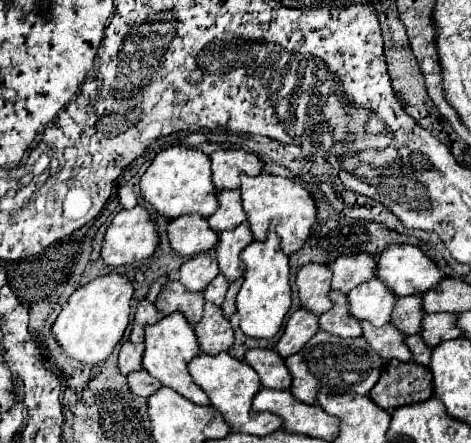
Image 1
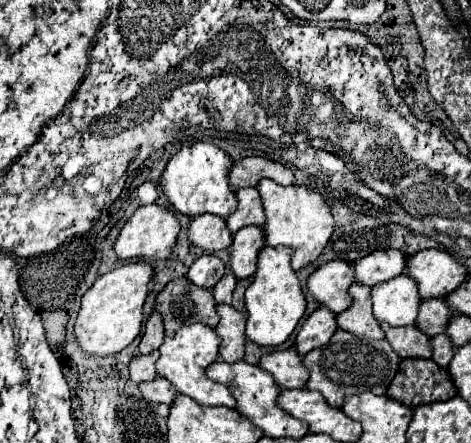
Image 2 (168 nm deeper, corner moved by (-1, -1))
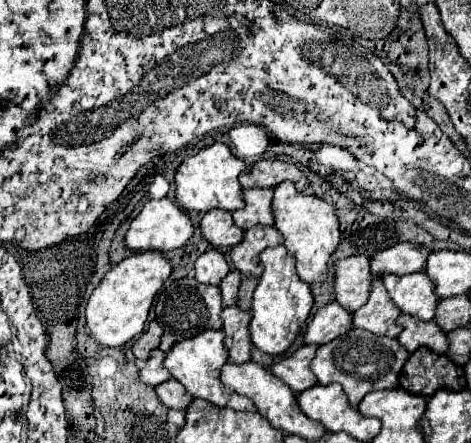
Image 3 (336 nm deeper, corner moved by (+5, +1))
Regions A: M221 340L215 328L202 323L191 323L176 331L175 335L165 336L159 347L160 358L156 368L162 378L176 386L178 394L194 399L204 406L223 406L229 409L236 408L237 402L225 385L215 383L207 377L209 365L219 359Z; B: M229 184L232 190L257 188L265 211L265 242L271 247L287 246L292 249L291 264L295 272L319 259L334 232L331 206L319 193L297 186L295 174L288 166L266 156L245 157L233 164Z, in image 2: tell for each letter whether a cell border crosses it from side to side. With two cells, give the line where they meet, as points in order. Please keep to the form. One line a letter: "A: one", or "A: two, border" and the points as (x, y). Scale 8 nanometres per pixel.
A: one
B: two, border (296, 184), (283, 185), (272, 178), (264, 177), (256, 185), (257, 187)

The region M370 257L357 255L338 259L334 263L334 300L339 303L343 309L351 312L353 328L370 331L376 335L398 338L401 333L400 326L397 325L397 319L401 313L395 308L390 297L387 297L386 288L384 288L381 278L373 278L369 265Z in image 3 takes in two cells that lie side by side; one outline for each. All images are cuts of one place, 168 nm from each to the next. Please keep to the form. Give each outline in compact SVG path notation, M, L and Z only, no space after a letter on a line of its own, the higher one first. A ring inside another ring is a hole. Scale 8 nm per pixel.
M357 255L334 263L334 300L343 309L354 312L368 301L373 281L369 261L369 256Z
M373 278L368 301L359 309L351 312L351 320L353 328L394 339L398 338L398 334L401 333L401 328L397 325L400 314L390 297L387 297L383 280Z

